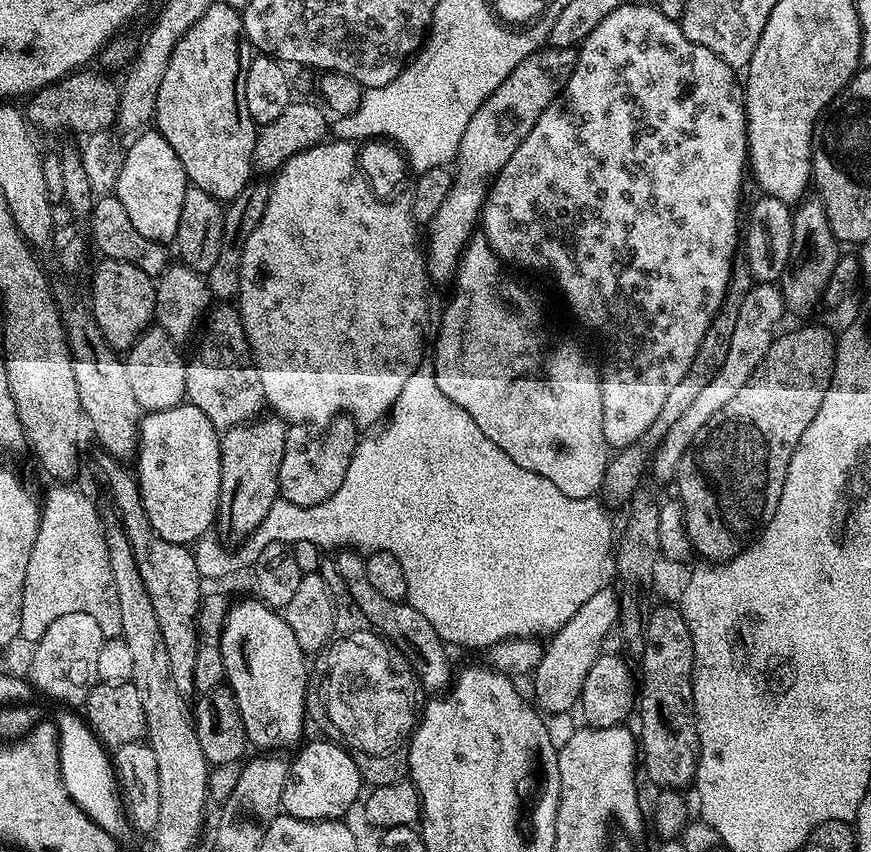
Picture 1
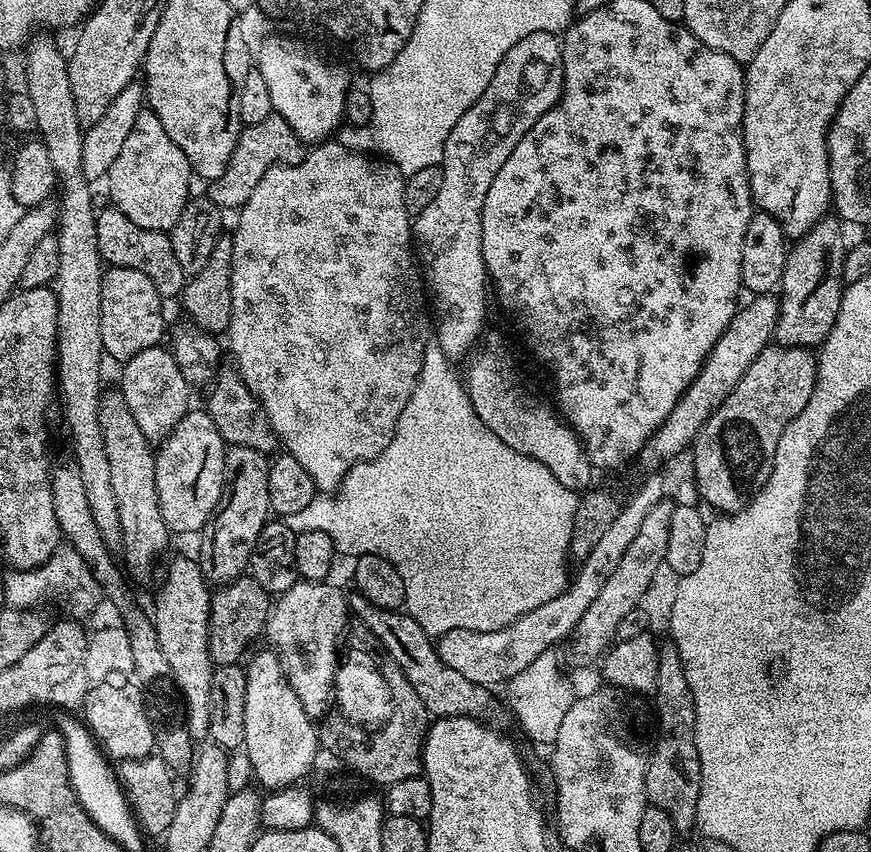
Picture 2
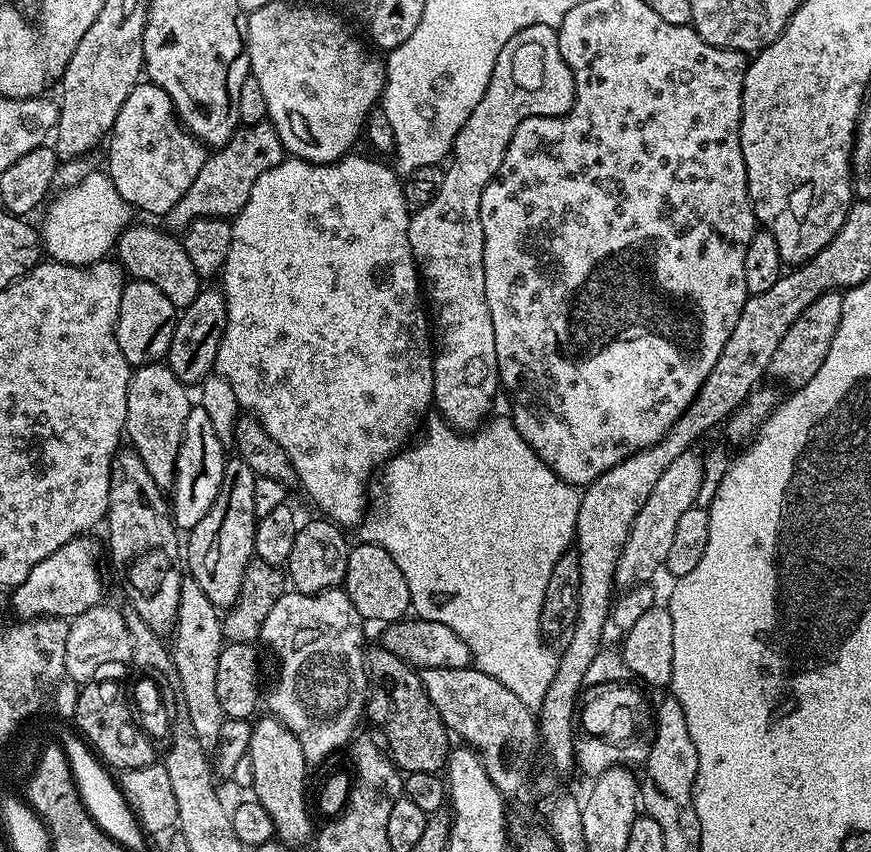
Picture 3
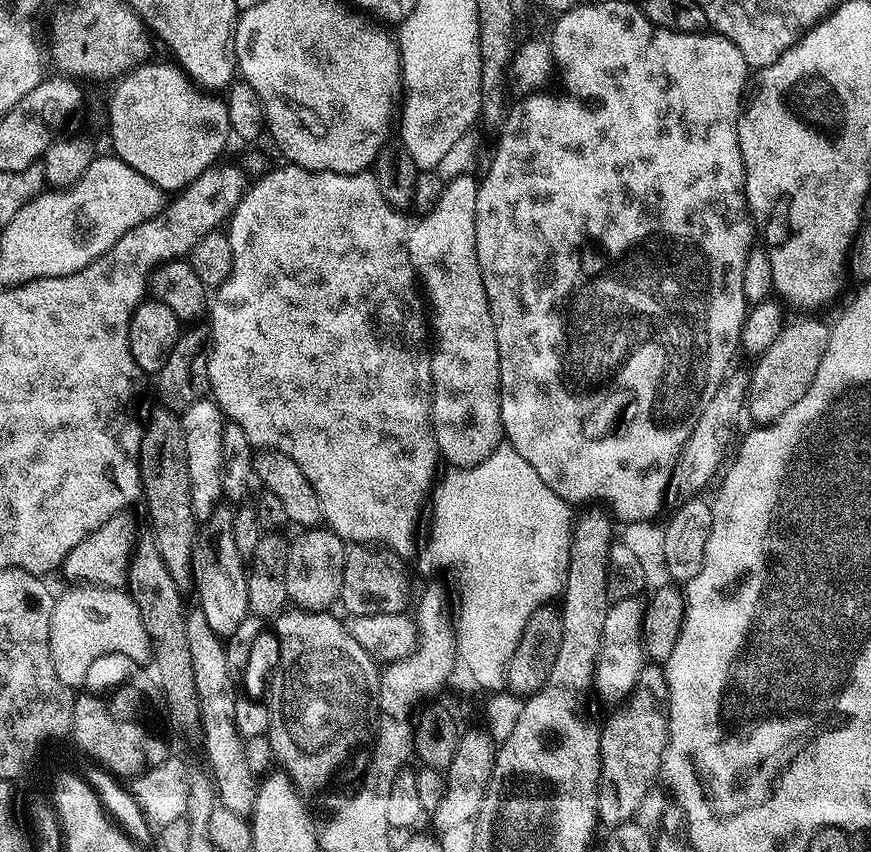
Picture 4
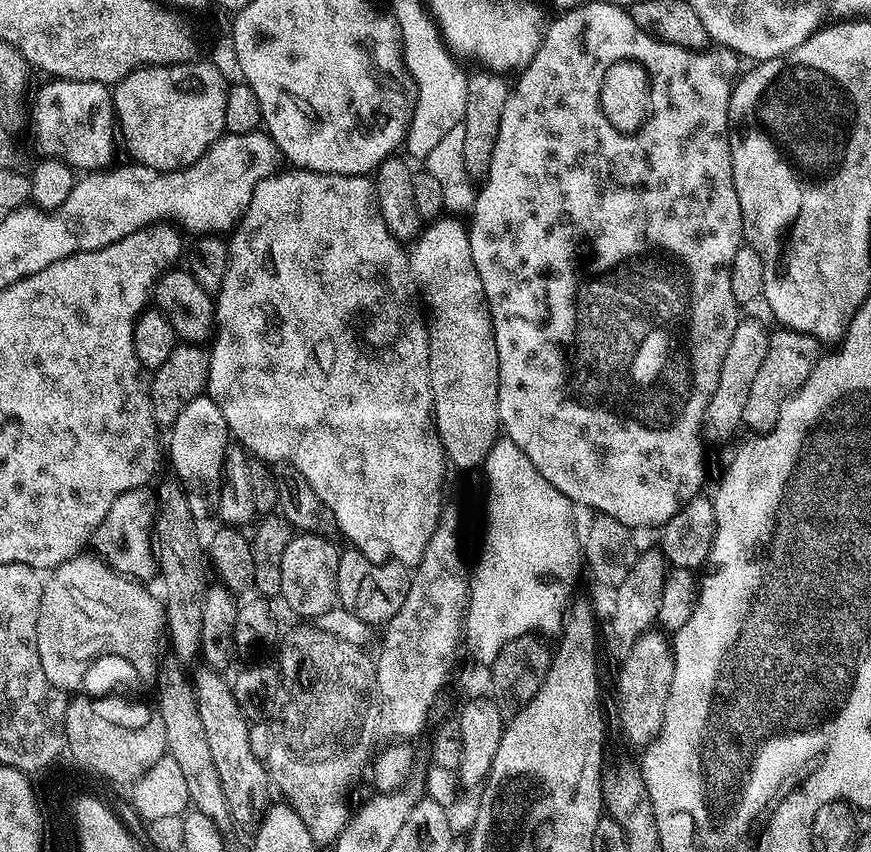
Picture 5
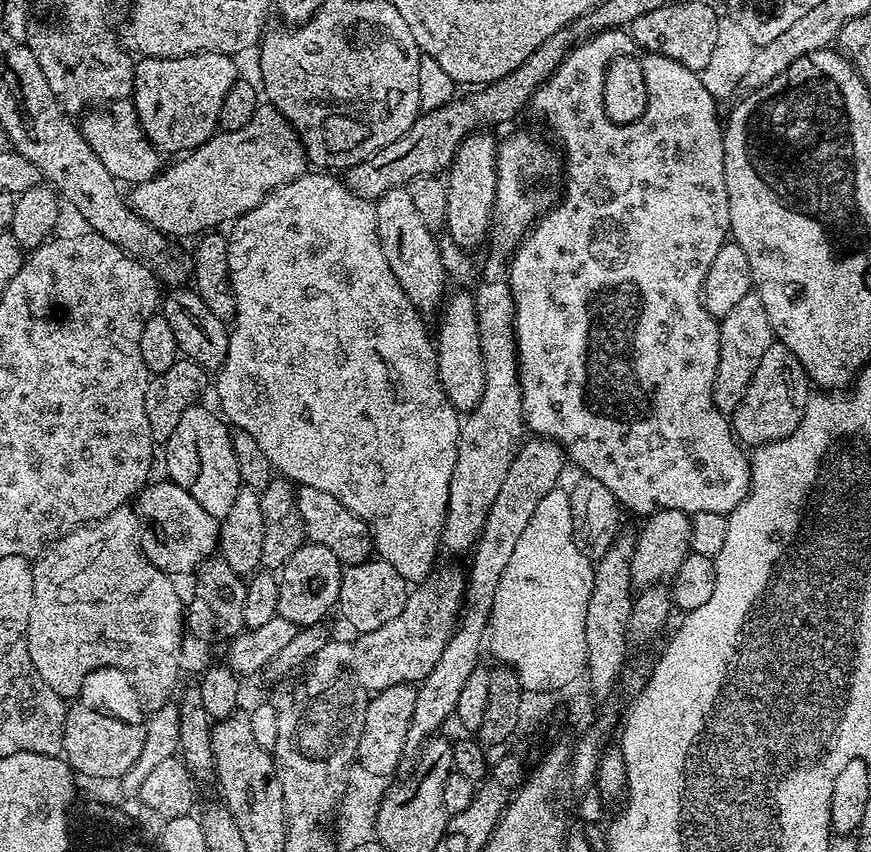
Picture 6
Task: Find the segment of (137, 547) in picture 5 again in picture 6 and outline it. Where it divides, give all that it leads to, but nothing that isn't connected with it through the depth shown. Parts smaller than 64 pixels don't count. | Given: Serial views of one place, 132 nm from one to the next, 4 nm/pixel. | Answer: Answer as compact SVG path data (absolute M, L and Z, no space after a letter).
M149 483L135 501L135 511L142 521L140 547L158 570L173 578L191 577L205 560L213 559L220 543L221 521L206 514L206 510L202 510L202 506L182 486L163 483Z

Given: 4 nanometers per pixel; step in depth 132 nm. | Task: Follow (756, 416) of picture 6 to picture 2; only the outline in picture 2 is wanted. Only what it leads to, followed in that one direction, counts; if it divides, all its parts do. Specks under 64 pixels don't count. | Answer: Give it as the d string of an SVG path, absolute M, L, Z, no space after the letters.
M839 219L819 220L806 235L799 237L789 247L778 289L780 317L776 323L774 340L779 347L812 350L823 345L830 334L838 318L846 287L841 279L846 243L840 227L842 224Z

